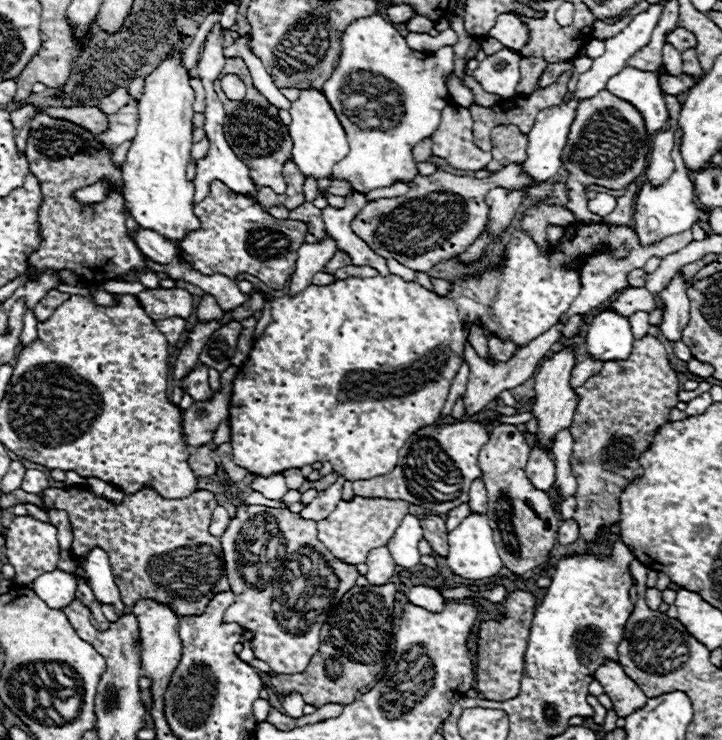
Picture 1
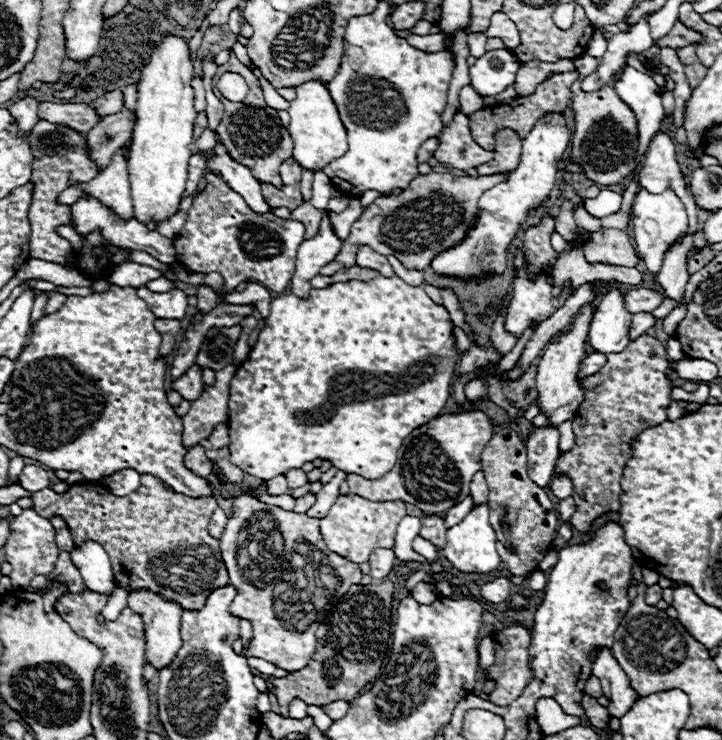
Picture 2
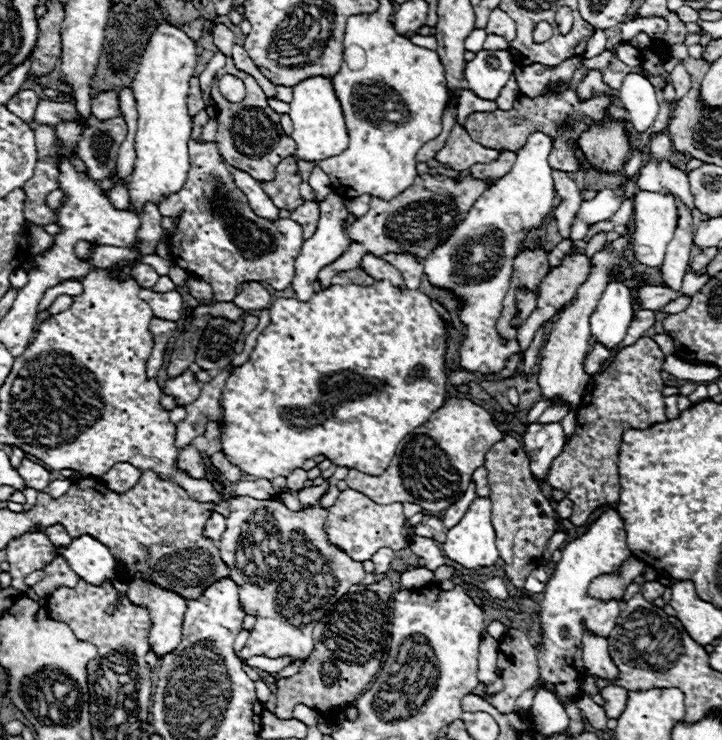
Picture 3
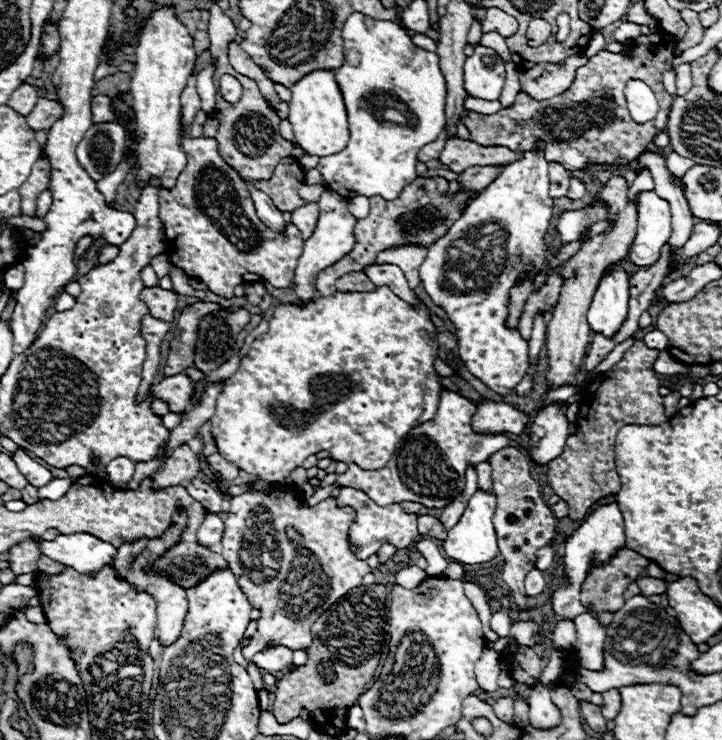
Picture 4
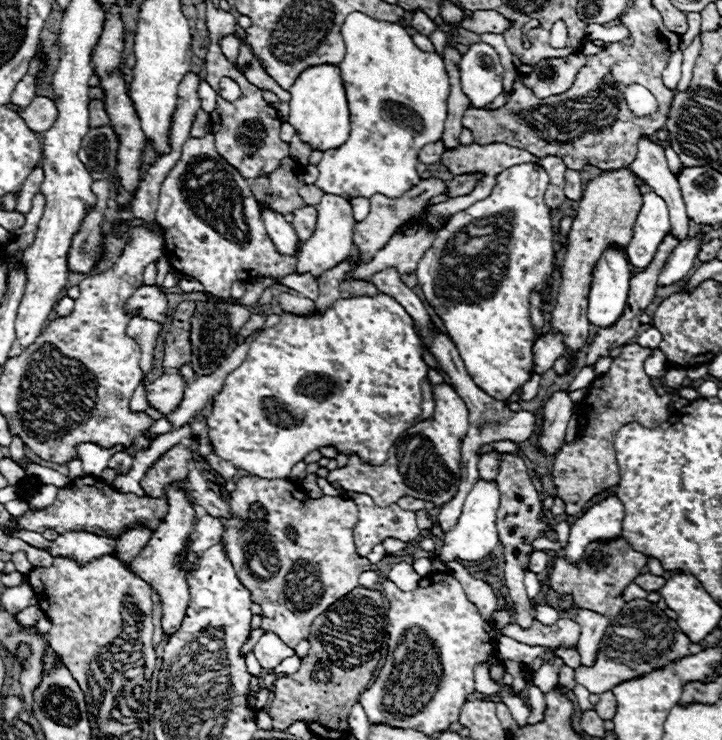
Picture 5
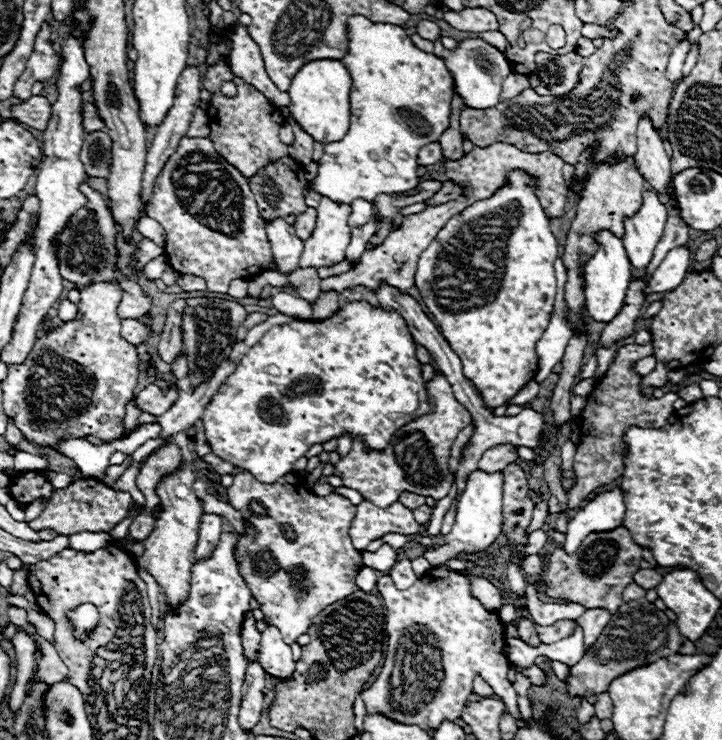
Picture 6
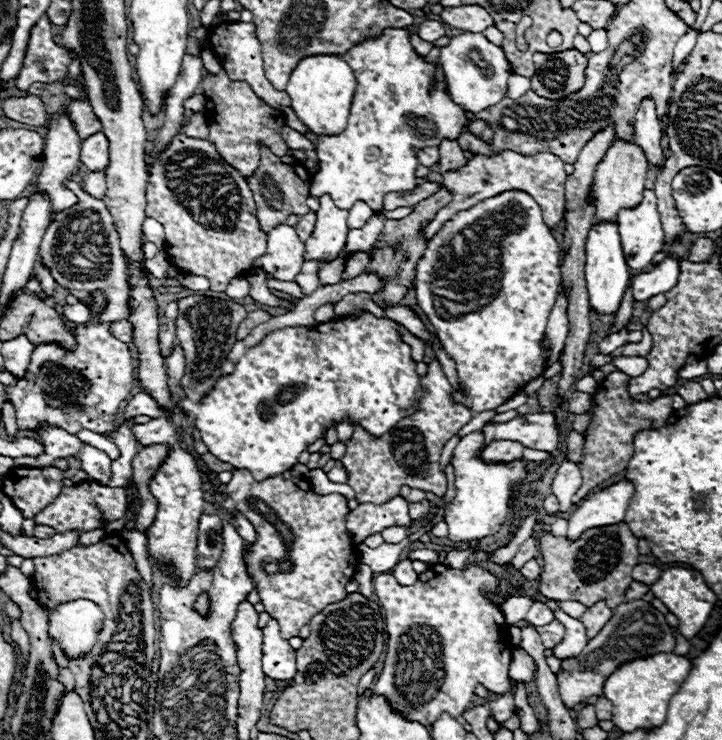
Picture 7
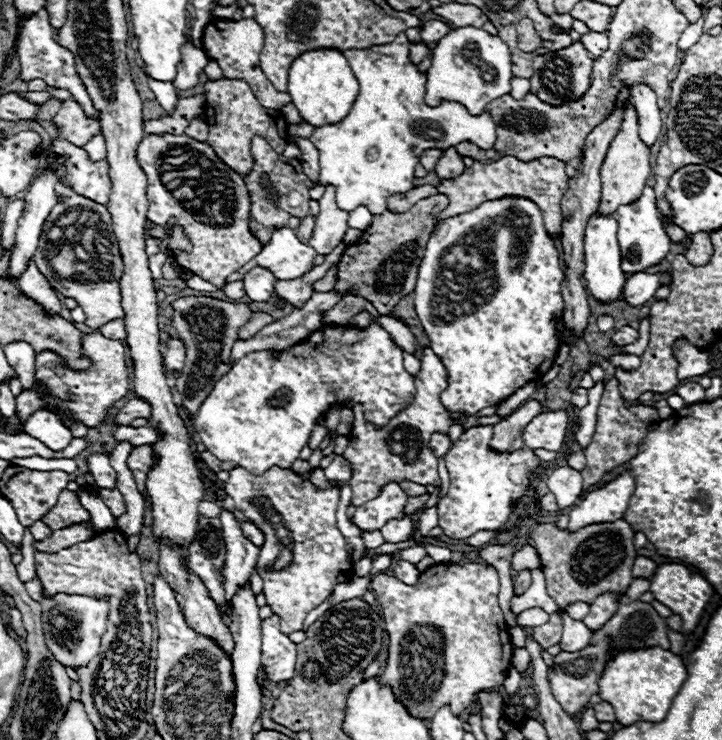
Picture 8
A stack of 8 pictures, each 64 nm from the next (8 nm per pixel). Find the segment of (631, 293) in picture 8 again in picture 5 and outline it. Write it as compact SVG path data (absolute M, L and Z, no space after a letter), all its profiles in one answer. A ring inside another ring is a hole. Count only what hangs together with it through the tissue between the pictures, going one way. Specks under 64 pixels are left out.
M698 234L694 238L688 238L684 242L680 242L674 250L672 256L668 256L662 272L660 272L660 286L668 286L668 284L676 284L680 280L686 278L688 270L692 268L692 262L696 260L702 242L696 240Z

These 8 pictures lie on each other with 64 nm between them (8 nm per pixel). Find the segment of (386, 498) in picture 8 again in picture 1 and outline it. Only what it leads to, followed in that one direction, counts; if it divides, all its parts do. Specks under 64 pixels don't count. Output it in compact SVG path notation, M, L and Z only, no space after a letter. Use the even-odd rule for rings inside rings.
M352 498L340 500L336 510L318 522L318 538L324 542L324 546L342 562L346 564L362 564L366 560L366 554L372 548L388 546L390 538L394 536L396 528L400 526L402 518L408 514L408 502L404 500L384 500L384 498Z

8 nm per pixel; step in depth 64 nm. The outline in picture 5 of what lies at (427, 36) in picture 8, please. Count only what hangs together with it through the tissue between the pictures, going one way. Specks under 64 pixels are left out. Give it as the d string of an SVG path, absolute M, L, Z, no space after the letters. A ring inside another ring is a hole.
M420 10L410 12L410 26L416 28L416 30L418 30L420 34L424 34L424 36L430 36L430 32L436 30L436 24L434 24L424 12L420 12Z

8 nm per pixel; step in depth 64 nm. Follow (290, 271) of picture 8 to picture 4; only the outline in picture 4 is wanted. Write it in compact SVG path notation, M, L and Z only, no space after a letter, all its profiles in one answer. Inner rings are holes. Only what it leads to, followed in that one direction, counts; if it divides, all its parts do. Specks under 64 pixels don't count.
M244 180L244 184L254 200L254 208L258 212L260 220L264 220L264 224L268 224L268 228L272 228L274 232L280 232L280 228L284 228L284 218L282 218L282 212L272 204L270 196L266 196L258 188L254 188L254 184L250 180Z

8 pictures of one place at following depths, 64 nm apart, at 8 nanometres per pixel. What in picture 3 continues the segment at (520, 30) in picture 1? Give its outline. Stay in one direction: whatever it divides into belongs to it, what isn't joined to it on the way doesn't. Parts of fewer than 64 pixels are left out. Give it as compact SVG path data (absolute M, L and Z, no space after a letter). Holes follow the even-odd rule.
M496 8L490 14L490 18L488 18L486 34L498 34L498 36L502 36L510 44L516 38L516 24L514 24L514 20L510 16L506 16L506 12Z

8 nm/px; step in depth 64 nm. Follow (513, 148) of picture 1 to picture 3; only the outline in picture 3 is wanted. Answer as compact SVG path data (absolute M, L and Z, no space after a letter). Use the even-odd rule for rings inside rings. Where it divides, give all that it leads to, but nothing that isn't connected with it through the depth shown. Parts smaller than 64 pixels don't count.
M500 150L500 156L488 164L474 164L470 168L470 176L472 178L480 178L480 180L498 180L502 178L504 174L510 172L510 168L514 166L514 160L516 160L516 152L512 150Z

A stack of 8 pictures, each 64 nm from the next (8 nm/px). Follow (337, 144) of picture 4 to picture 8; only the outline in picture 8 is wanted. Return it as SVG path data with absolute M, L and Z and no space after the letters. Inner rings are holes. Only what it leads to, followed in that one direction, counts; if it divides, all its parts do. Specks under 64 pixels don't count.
M312 50L300 54L300 58L290 66L288 90L292 104L300 112L302 120L320 128L326 124L338 124L344 120L356 100L358 80L354 78L350 64L338 50Z

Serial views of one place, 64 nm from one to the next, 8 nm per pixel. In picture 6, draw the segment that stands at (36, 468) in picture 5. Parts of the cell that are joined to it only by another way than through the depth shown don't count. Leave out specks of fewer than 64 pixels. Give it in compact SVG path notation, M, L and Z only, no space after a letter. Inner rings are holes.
M42 470L46 476L48 476L48 480L52 482L52 486L54 488L66 488L68 484L72 484L72 476L68 476L68 474L62 474L62 472L54 472L54 470Z

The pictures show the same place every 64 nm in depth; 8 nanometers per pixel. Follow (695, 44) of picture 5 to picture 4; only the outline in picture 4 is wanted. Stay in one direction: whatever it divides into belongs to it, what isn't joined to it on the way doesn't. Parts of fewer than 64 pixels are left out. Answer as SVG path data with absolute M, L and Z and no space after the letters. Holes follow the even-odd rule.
M689 63L682 64L682 66L676 68L676 86L678 86L676 96L684 96L692 88L692 76Z

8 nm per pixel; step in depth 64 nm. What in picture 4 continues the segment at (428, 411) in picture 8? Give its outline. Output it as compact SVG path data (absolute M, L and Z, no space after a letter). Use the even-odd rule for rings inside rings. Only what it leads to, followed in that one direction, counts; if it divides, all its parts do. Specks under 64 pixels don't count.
M442 390L440 406L436 410L436 416L428 424L420 424L404 436L404 440L396 446L396 452L392 460L376 472L368 472L354 466L348 466L348 470L340 476L328 474L318 488L326 488L326 484L340 482L348 488L360 488L366 492L376 504L388 506L392 502L418 502L426 508L440 510L448 506L456 496L462 494L466 486L466 468L478 466L480 462L488 460L492 452L498 452L500 446L508 446L510 438L502 434L476 434L472 430L472 416L476 414L476 404L462 398L456 392Z

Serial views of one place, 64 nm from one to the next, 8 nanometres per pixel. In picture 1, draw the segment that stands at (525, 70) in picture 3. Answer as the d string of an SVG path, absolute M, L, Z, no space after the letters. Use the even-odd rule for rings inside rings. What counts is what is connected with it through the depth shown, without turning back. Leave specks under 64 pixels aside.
M520 56L520 74L522 74L522 80L518 84L518 94L522 94L522 96L532 94L538 78L544 72L544 68L546 68L546 62L544 60L536 60L532 56L530 58Z

